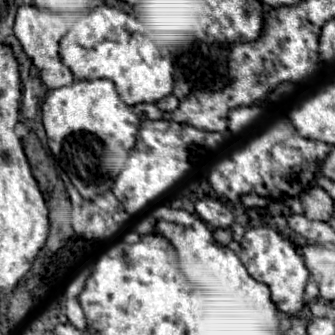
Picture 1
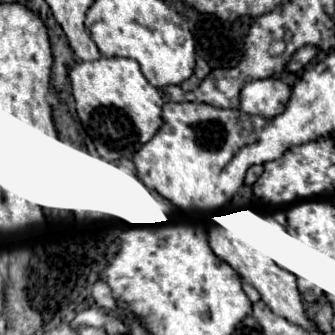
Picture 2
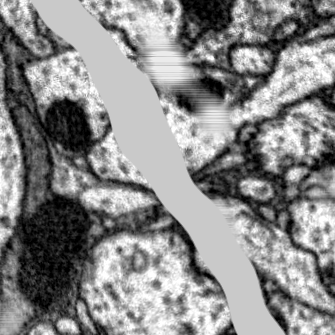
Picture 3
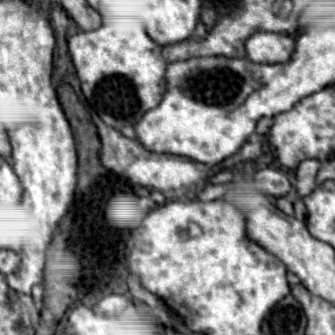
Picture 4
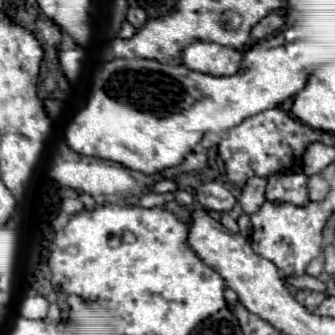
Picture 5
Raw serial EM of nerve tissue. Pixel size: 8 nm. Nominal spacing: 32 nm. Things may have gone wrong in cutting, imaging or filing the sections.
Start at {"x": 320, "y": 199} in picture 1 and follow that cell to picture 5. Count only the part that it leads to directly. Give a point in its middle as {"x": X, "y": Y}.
{"x": 318, "y": 187}

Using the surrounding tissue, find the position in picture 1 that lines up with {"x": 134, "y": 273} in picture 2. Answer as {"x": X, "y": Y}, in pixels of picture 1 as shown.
{"x": 108, "y": 299}

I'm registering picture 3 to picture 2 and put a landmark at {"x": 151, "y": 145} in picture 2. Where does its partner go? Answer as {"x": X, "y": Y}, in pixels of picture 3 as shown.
{"x": 103, "y": 142}

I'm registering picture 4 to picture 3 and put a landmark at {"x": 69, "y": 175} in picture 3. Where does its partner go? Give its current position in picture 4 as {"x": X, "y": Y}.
{"x": 120, "y": 148}

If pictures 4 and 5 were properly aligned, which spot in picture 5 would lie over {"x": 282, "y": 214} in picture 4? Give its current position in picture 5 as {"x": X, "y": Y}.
{"x": 225, "y": 229}

